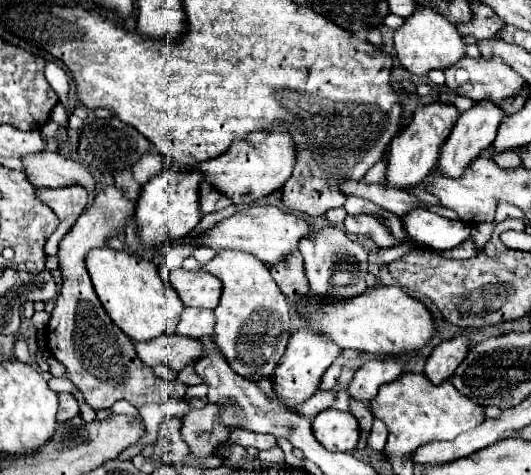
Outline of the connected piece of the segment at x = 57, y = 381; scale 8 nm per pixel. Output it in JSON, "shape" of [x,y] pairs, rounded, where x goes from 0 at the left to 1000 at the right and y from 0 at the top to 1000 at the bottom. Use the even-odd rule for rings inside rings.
{"shape":[[[113,792],[113,796],[94,796],[94,800],[90,800],[90,813],[94,813],[102,825],[109,825],[109,829],[121,825],[121,821],[124,821],[124,825],[136,825],[136,821],[143,817],[143,813],[139,813],[128,796],[121,796],[121,792]]]}

